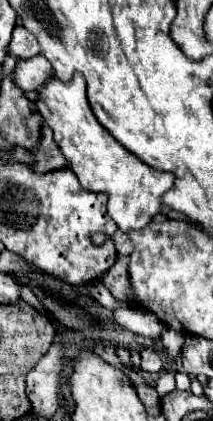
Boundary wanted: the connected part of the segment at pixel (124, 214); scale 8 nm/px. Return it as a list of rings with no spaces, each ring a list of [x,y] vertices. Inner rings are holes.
[[[74,74],[70,82],[50,78],[36,92],[36,112],[52,128],[56,144],[60,146],[72,172],[78,176],[82,188],[108,194],[108,214],[122,232],[142,230],[160,210],[160,198],[168,188],[172,188],[174,174],[150,168],[124,146],[120,146],[120,142],[116,142],[112,134],[108,134],[108,130],[96,122],[96,116],[86,100],[86,80],[82,74]]]

